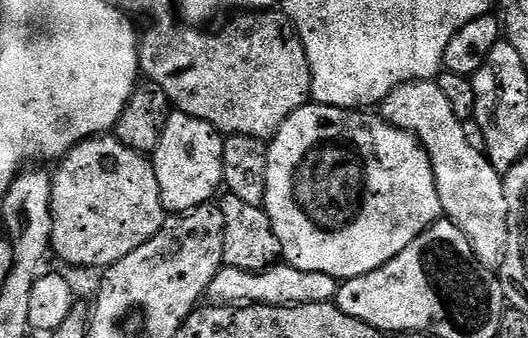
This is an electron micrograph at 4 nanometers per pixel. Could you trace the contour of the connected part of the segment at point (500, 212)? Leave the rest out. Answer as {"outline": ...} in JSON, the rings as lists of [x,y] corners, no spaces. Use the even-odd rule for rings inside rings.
{"outline":[[[416,79],[393,89],[382,104],[383,118],[411,132],[428,150],[438,185],[441,212],[468,234],[476,255],[489,265],[503,260],[508,249],[508,206],[504,180],[484,151],[466,141],[463,122],[450,109],[439,82]]]}

